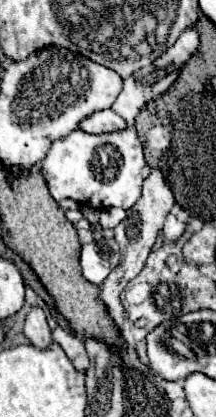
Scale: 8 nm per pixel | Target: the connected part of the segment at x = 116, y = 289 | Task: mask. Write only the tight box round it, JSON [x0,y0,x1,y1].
[100,170,174,334]

